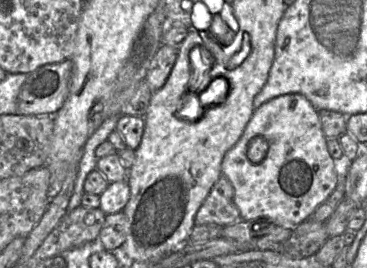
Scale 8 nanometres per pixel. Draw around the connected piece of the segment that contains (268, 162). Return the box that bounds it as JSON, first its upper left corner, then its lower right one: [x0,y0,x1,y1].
[221,93,343,230]

